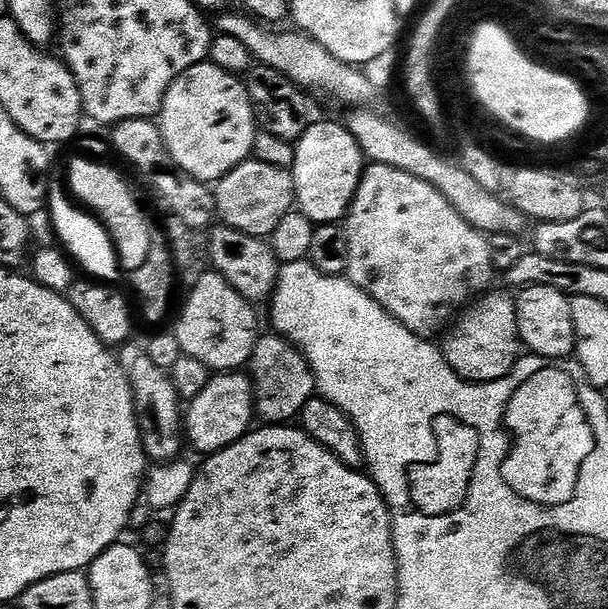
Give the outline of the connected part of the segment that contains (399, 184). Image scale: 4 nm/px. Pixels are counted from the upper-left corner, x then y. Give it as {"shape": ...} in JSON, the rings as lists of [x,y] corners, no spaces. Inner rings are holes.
{"shape":[[[369,164],[342,224],[350,247],[348,280],[373,297],[390,316],[398,319],[398,323],[420,337],[428,339],[433,336],[431,333],[439,334],[469,302],[491,286],[488,284],[494,276],[494,268],[488,237],[466,223],[466,219],[462,219],[462,215],[458,215],[452,204],[430,187],[430,183],[406,171],[389,165]]]}

